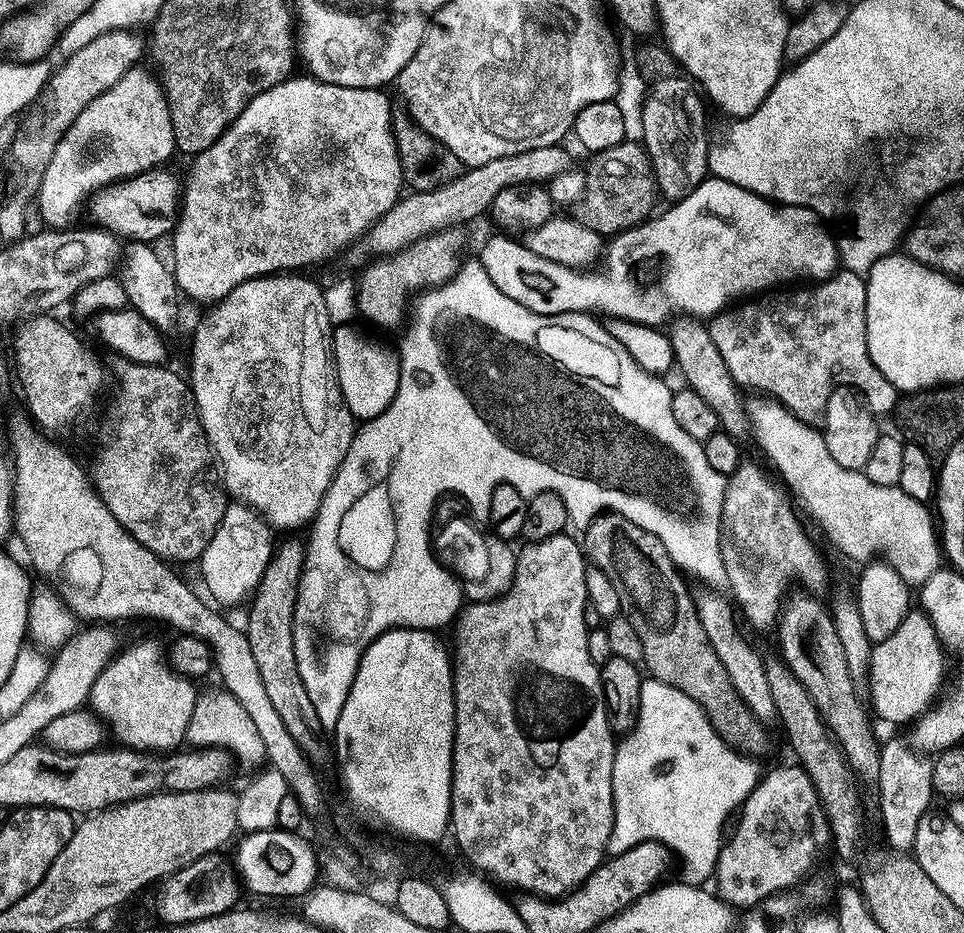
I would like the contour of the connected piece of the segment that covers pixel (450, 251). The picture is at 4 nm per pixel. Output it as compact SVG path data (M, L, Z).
M459 226L432 232L398 252L373 259L359 273L360 284L355 285L357 313L380 328L399 329L405 323L406 309L413 297L421 290L444 283L456 271L458 261L465 255L463 231Z

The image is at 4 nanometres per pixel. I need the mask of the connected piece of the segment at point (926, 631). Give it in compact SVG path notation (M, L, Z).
M909 610L890 638L873 643L866 687L867 694L872 695L871 711L888 712L892 724L904 724L907 720L912 722L921 717L941 695L944 656L946 649L936 636L927 614L923 610Z

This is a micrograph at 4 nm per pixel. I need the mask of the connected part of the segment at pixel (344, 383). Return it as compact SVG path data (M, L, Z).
M340 326L336 333L330 336L330 359L334 365L336 383L340 386L340 393L346 406L352 411L357 421L372 420L390 402L394 402L394 394L398 394L400 381L400 358L384 344L363 336L353 326Z

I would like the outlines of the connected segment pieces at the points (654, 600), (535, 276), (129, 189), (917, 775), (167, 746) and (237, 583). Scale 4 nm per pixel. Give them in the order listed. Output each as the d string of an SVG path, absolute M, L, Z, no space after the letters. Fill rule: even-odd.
M607 511L600 513L588 523L587 528L583 529L582 547L585 557L595 567L606 572L614 582L620 595L623 615L628 617L630 626L634 626L638 634L638 642L642 642L642 654L644 655L642 664L644 668L648 667L647 675L653 680L661 680L682 690L682 694L690 694L694 702L704 707L704 713L708 715L708 720L714 726L717 734L730 747L737 749L736 707L742 704L739 694L731 685L722 662L718 660L718 655L707 640L702 622L699 621L696 613L693 593L690 588L688 592L687 586L684 585L685 577L670 558L666 546L662 546L662 542L654 538L654 534L642 530L642 526L634 526L634 522L630 522L626 517L618 515L617 512Z
M707 178L682 201L673 203L660 217L649 219L635 228L618 232L606 244L608 276L595 276L592 270L569 268L566 264L550 262L528 249L527 243L511 240L511 235L492 236L478 253L480 265L486 270L490 282L514 298L526 310L543 316L582 312L599 314L604 318L628 320L632 324L664 326L677 314L697 318L711 318L729 307L730 300L716 296L720 292L720 279L727 274L728 284L734 291L749 288L749 293L764 294L777 286L793 282L819 282L828 279L838 268L838 244L828 233L829 225L811 208L789 206L773 202L767 196L759 196L742 186L734 186L725 180ZM636 264L648 264L652 277L645 282L636 273Z
M157 166L151 170L137 172L119 183L104 188L95 197L96 220L101 229L125 241L156 242L159 236L167 237L175 229L178 209L182 199L182 184L172 172L163 172Z
M907 740L883 741L880 749L881 769L880 779L880 820L884 823L884 836L893 853L908 854L912 852L914 838L918 834L918 822L929 811L934 791L932 789L933 761L927 755L921 754Z
M140 640L128 649L116 654L108 665L98 674L94 686L88 695L88 704L106 725L107 731L117 736L123 747L131 750L143 750L148 754L168 754L179 749L185 743L187 727L190 726L191 714L194 712L198 689L186 676L173 672L167 662L165 649L160 649L156 640Z
M232 502L225 507L222 522L198 561L200 576L217 605L240 604L255 593L274 551L272 535L270 525L247 504Z

